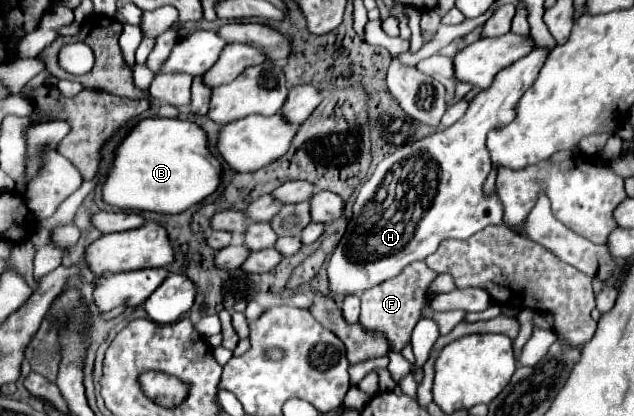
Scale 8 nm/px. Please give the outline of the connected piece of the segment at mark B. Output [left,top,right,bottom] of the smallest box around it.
[103,118,221,214]

